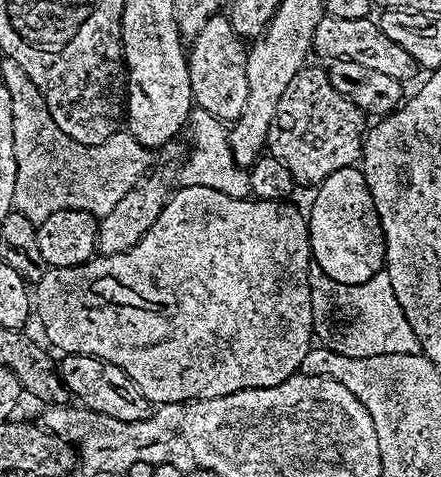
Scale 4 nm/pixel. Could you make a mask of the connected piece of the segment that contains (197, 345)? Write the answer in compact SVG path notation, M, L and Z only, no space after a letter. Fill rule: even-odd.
M192 182L191 187L183 187L164 204L163 212L159 214L159 219L147 230L147 235L133 249L129 249L123 255L103 255L83 263L79 267L52 267L43 273L43 279L37 284L37 319L43 322L43 331L47 334L47 339L56 347L60 353L70 355L89 355L93 358L104 359L111 362L125 371L141 387L148 398L155 405L165 403L185 403L195 399L207 399L225 397L226 394L237 393L239 390L253 389L254 387L272 387L282 383L290 383L291 378L300 374L305 357L311 353L315 335L315 307L311 304L311 267L313 271L313 256L311 253L311 228L306 214L303 215L294 207L294 202L280 201L274 203L268 199L257 199L248 197L246 199L234 199L225 193L221 193L212 187L202 187L200 183Z

